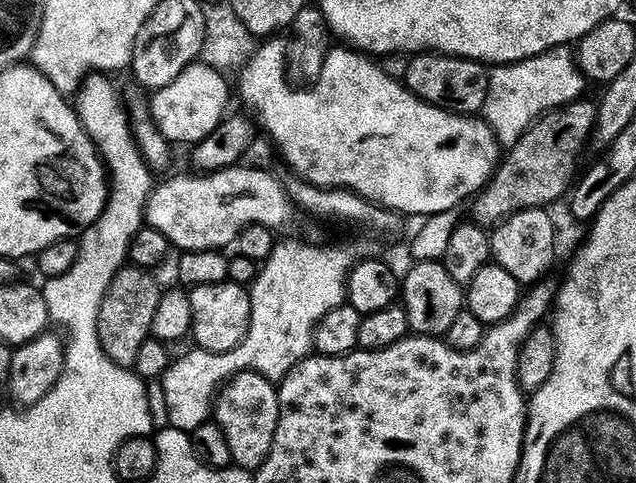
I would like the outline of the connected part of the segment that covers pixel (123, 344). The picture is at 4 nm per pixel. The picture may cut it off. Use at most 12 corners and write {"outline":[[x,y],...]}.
{"outline":[[120,270],[97,336],[109,360],[134,367],[164,293],[154,273]]}

